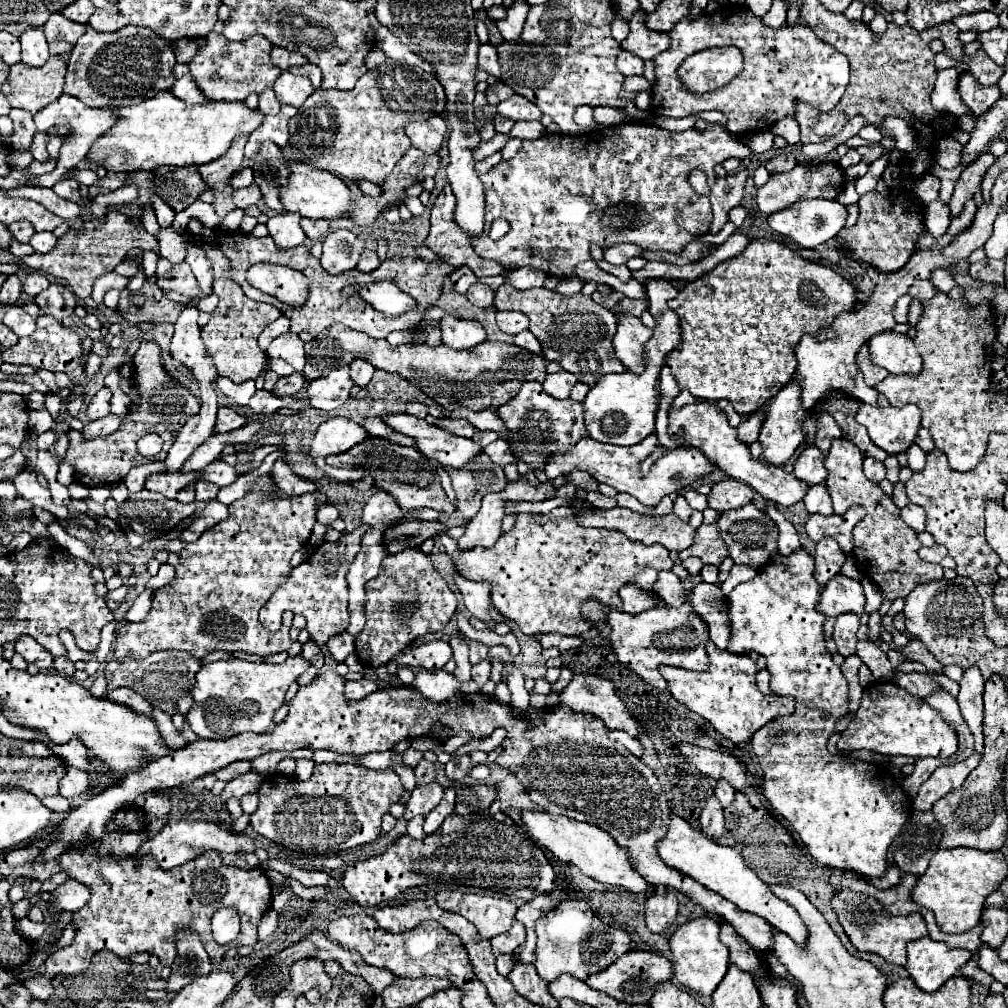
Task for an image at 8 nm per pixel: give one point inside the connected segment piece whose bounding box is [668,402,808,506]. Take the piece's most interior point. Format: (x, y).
(707, 429)

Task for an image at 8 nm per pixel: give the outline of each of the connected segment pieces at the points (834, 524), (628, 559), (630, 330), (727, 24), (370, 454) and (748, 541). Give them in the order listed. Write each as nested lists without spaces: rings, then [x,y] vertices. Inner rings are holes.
[[[850,506],[844,514],[812,514],[806,522],[806,534],[812,542],[818,542],[824,536],[832,536],[840,548],[848,554],[852,550],[852,528],[866,516],[864,506]]]
[[[570,506],[556,508],[548,514],[518,514],[516,528],[502,534],[492,548],[470,548],[460,550],[458,542],[446,534],[440,534],[440,542],[446,554],[452,558],[460,576],[468,580],[490,582],[492,586],[492,606],[500,610],[506,618],[514,620],[520,630],[528,636],[560,632],[564,636],[580,636],[590,630],[590,622],[580,616],[580,604],[588,598],[598,598],[600,602],[620,608],[618,590],[632,582],[640,588],[652,592],[652,584],[656,582],[658,572],[672,570],[674,562],[668,556],[668,550],[660,544],[644,546],[640,542],[632,542],[622,532],[606,530],[606,528],[584,528],[576,522],[574,510]]]
[[[624,314],[624,318],[618,320],[618,332],[612,346],[616,358],[626,366],[626,370],[632,370],[634,374],[642,374],[646,370],[644,346],[650,338],[652,330],[646,328],[638,318]]]
[[[726,4],[714,14],[700,14],[696,18],[684,16],[670,30],[670,50],[654,58],[656,86],[652,88],[652,108],[656,116],[684,118],[702,110],[718,110],[728,118],[728,132],[734,136],[766,130],[784,116],[794,116],[792,100],[800,98],[816,106],[822,112],[832,110],[842,98],[848,84],[848,60],[836,48],[820,40],[804,24],[786,24],[780,30],[770,30],[756,18],[744,4]],[[712,46],[736,46],[744,54],[744,70],[728,86],[708,92],[690,94],[682,88],[676,68],[682,60],[702,48]]]
[[[368,436],[362,444],[352,446],[352,450],[346,450],[338,456],[328,456],[326,464],[338,466],[338,468],[348,468],[348,470],[362,468],[366,474],[372,474],[374,476],[372,486],[376,490],[384,490],[392,498],[396,498],[396,502],[402,510],[432,508],[432,510],[446,512],[446,514],[454,512],[454,506],[450,504],[450,500],[448,500],[448,496],[440,484],[436,464],[430,462],[428,458],[424,458],[424,454],[420,454],[416,448],[400,446],[400,444],[394,444],[386,438]]]
[[[746,504],[738,510],[722,512],[718,518],[718,528],[720,528],[720,536],[726,542],[734,564],[746,564],[746,566],[752,566],[754,570],[760,570],[772,560],[772,556],[778,554],[778,544],[776,544],[778,526],[772,522],[772,518],[768,518],[754,504]]]

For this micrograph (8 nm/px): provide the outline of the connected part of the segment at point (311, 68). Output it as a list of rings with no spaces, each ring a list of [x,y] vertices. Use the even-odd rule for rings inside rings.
[[[310,62],[304,64],[304,66],[292,66],[290,72],[292,72],[292,74],[298,74],[298,76],[306,76],[306,78],[310,78],[310,82],[312,82],[314,88],[320,86],[320,80],[322,80],[320,68],[314,66],[314,64],[310,64]]]

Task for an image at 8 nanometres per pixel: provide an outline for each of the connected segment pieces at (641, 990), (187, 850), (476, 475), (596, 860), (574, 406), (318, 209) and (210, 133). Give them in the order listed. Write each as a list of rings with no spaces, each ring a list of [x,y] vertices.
[[[632,950],[628,954],[624,954],[624,958],[618,958],[612,966],[608,966],[608,970],[600,972],[600,974],[592,974],[592,978],[588,978],[588,986],[594,990],[600,990],[620,1002],[628,1002],[628,1004],[650,1004],[650,998],[656,990],[656,986],[670,982],[672,980],[672,964],[668,958],[664,958],[662,954],[654,954],[654,952],[640,952],[640,950]]]
[[[178,820],[178,822],[168,822],[156,836],[146,838],[140,848],[138,848],[138,858],[152,858],[158,862],[162,870],[170,870],[176,866],[182,866],[184,862],[196,858],[204,850],[218,850],[218,852],[252,852],[254,850],[254,840],[248,838],[246,834],[232,834],[230,830],[220,828],[214,822],[190,822],[190,820]]]
[[[486,460],[486,468],[478,468],[478,472],[472,470],[448,470],[448,472],[452,478],[452,488],[456,492],[456,510],[468,520],[478,512],[480,500],[486,492],[496,492],[506,486],[502,466],[494,464],[492,460]]]
[[[522,812],[522,820],[524,820],[528,834],[536,840],[536,844],[542,844],[558,860],[578,866],[582,870],[582,874],[586,874],[602,884],[622,886],[636,894],[650,892],[650,884],[644,882],[644,878],[632,866],[628,850],[618,846],[616,840],[602,828],[598,828],[594,824],[586,824],[586,822],[576,822],[566,816],[554,816],[548,812]]]
[[[524,382],[520,392],[498,410],[500,418],[504,418],[506,426],[510,428],[514,442],[512,452],[516,454],[516,458],[524,460],[532,470],[540,470],[546,456],[550,456],[552,452],[566,450],[568,446],[572,446],[572,442],[578,442],[582,436],[586,436],[582,404],[570,398],[566,400],[552,398],[550,394],[544,392],[540,382]]]
[[[288,164],[290,168],[290,178],[288,178],[288,186],[280,192],[282,204],[288,212],[298,212],[310,220],[342,220],[348,216],[350,212],[350,202],[352,202],[352,192],[350,188],[344,184],[342,178],[324,172],[324,170],[316,170],[308,164]]]
[[[160,92],[136,106],[118,108],[116,114],[120,114],[116,126],[98,138],[88,154],[96,164],[114,172],[156,170],[160,166],[182,168],[214,162],[228,152],[234,138],[248,136],[264,120],[260,110],[252,110],[244,102],[186,104],[170,92]]]

